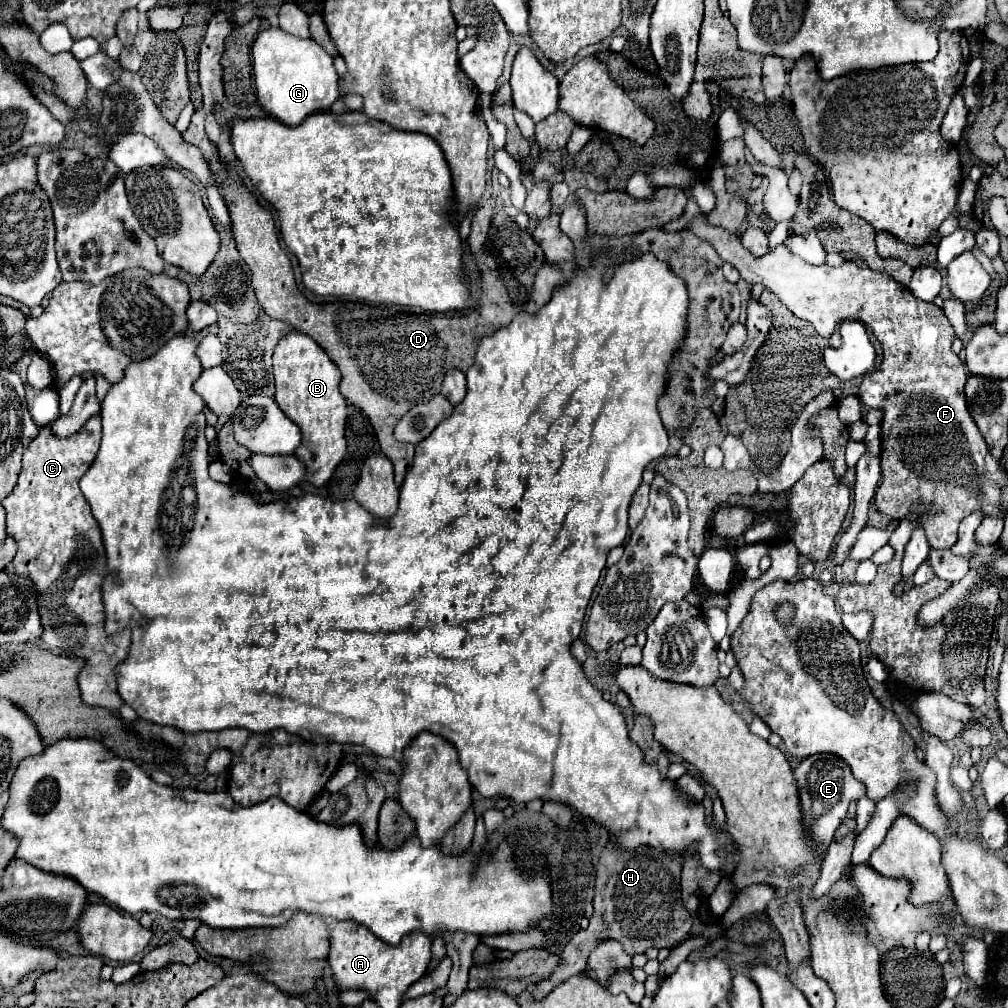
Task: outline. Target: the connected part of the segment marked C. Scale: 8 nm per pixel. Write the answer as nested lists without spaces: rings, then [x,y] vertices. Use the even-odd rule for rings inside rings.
[[[96,415],[68,439],[56,439],[50,435],[50,427],[44,427],[24,449],[18,483],[4,499],[6,535],[18,543],[18,551],[4,571],[24,575],[34,583],[38,613],[44,627],[42,641],[86,661],[84,669],[78,673],[82,701],[118,715],[124,701],[116,691],[116,667],[128,653],[130,631],[126,629],[118,635],[104,633],[104,545],[90,505],[78,487],[98,447],[100,417]]]

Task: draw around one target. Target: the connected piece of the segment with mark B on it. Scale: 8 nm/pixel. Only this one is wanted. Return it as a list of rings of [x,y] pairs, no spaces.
[[[292,331],[282,337],[274,349],[274,379],[276,379],[276,403],[278,407],[300,427],[302,443],[296,449],[298,461],[306,469],[306,481],[324,487],[336,465],[346,453],[346,401],[338,391],[340,373],[332,359],[304,333]]]

